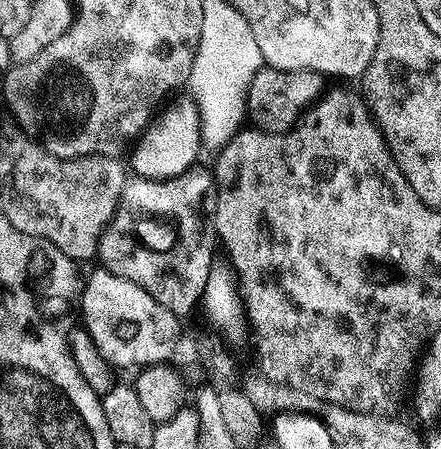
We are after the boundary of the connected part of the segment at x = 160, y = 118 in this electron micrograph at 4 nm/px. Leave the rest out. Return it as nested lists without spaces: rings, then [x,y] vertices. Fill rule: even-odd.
[[[193,99],[167,103],[147,124],[145,132],[138,137],[134,148],[134,168],[139,177],[159,182],[189,171],[195,165],[198,148],[202,144],[202,131],[198,107]],[[167,107],[167,108],[166,108]],[[166,108],[166,109],[165,109]]]

